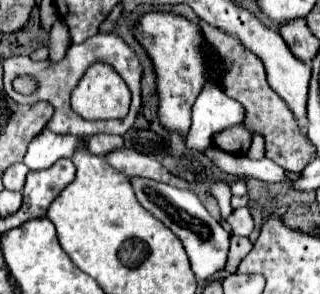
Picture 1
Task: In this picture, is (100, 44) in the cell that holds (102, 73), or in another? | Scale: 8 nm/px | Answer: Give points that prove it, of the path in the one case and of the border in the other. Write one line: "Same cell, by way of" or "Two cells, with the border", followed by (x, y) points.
Two cells, with the border (121, 79), (116, 69), (111, 64), (105, 62), (96, 62), (92, 66), (88, 66), (83, 76)

